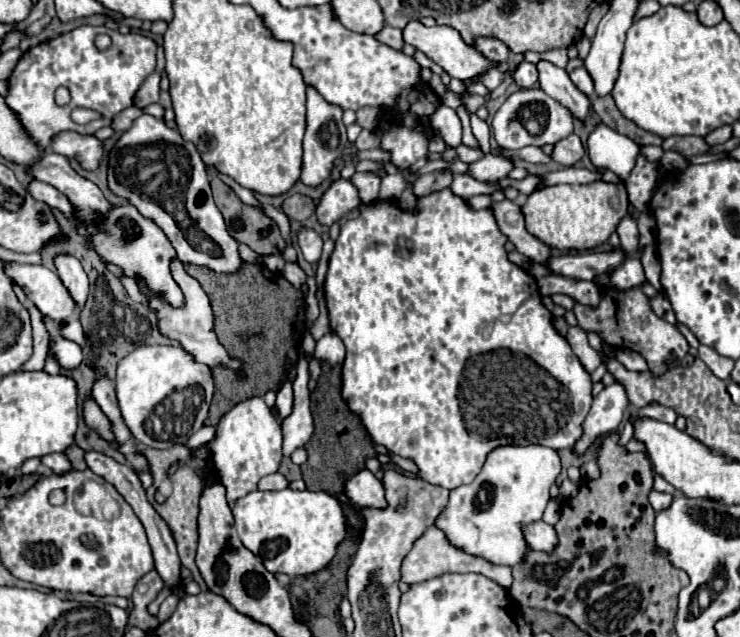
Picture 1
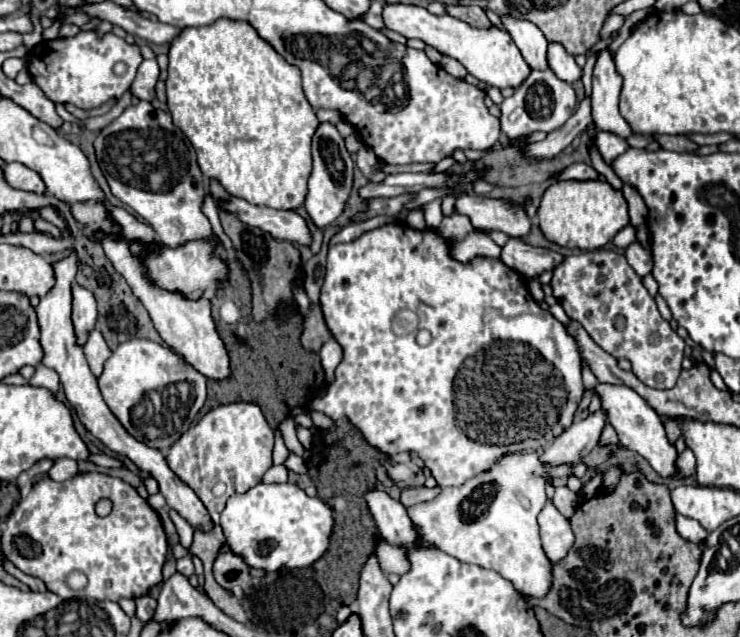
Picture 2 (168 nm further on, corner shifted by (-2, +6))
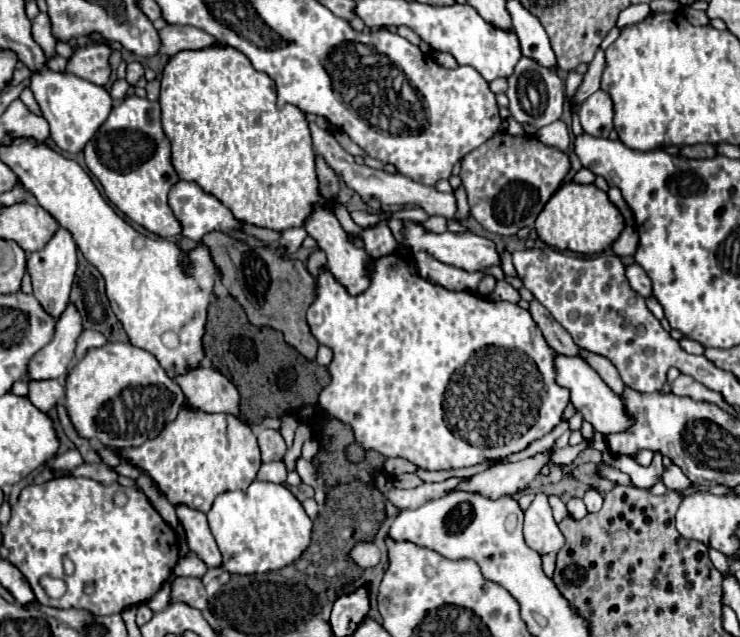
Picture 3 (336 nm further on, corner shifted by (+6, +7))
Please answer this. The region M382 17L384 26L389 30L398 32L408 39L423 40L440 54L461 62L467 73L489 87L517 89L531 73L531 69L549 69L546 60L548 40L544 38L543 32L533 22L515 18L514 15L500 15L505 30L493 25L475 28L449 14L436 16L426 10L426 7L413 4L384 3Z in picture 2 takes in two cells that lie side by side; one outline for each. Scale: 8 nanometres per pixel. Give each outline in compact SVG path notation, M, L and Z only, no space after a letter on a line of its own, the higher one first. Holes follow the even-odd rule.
M384 3L382 17L384 26L389 30L398 32L408 39L423 40L426 45L437 49L440 54L461 62L467 73L469 72L489 87L517 89L531 73L530 66L525 62L515 42L512 42L511 36L498 26L475 28L449 14L436 16L426 10L426 7L401 3Z
M500 15L505 30L519 48L520 54L531 69L548 70L547 45L543 32L533 22L515 18L514 15Z

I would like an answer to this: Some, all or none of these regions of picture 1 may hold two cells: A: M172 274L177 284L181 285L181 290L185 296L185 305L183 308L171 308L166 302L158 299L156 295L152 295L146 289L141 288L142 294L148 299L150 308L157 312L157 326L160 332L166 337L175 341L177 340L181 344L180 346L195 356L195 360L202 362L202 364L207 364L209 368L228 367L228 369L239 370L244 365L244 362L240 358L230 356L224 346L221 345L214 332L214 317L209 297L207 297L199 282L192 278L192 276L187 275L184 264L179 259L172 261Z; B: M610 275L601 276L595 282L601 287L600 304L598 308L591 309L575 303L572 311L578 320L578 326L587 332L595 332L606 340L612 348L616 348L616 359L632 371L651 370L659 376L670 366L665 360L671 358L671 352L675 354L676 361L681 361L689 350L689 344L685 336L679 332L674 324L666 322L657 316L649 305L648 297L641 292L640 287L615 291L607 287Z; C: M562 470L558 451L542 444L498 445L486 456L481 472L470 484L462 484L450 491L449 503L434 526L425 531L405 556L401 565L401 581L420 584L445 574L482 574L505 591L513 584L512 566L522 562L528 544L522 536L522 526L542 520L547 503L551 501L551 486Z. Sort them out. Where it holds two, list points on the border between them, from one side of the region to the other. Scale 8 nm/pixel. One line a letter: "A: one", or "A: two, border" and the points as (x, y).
A: one
B: two, border (616, 349), (627, 347), (636, 351), (644, 359), (648, 369)
C: two, border (434, 526), (436, 525), (458, 547), (467, 552), (493, 563), (508, 564), (511, 567)

